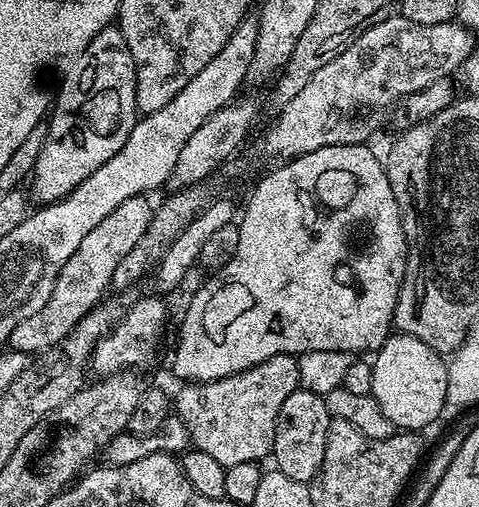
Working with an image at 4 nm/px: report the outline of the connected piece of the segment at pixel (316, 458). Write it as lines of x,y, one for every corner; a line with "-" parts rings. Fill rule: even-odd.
298,389
283,401
283,409
279,409
279,417
275,425
275,441
271,459
274,459
276,470
281,471
291,481
312,483
323,465
323,453
327,449
327,433
331,416
325,397
304,389

